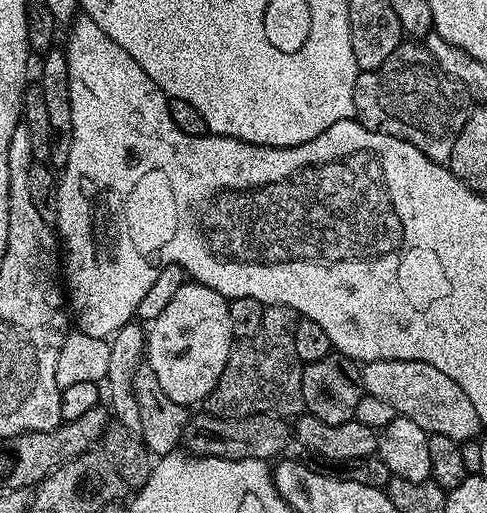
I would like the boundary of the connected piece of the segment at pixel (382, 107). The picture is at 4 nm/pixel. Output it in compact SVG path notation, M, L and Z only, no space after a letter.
M404 41L394 50L392 57L384 61L384 65L371 71L359 71L354 86L354 114L358 122L368 129L408 141L416 145L424 157L445 164L452 153L452 145L456 145L456 137L460 137L464 129L468 114L465 98L467 96L463 88L435 65L434 58L427 53L425 46L414 41Z

